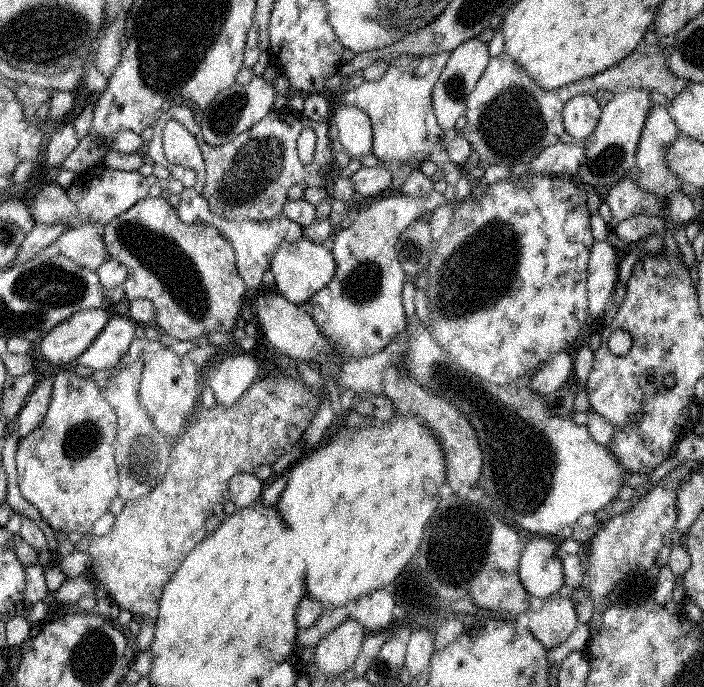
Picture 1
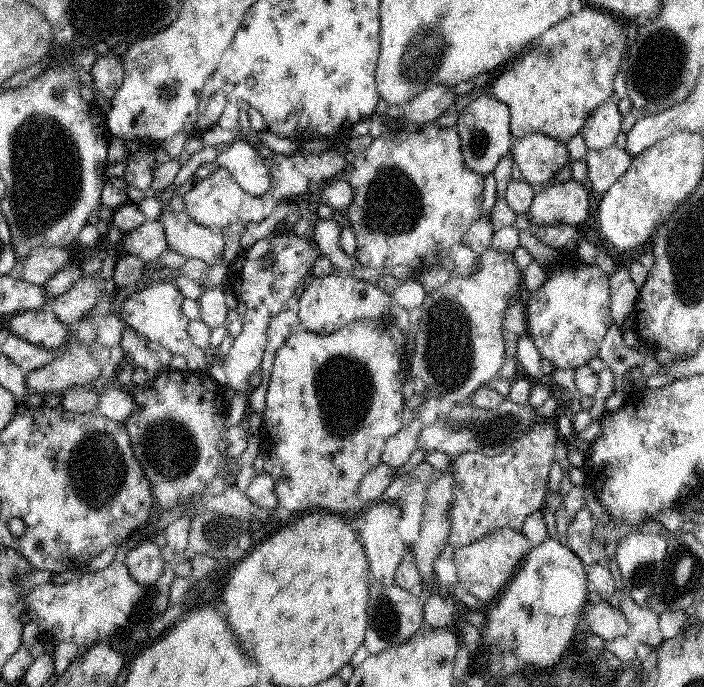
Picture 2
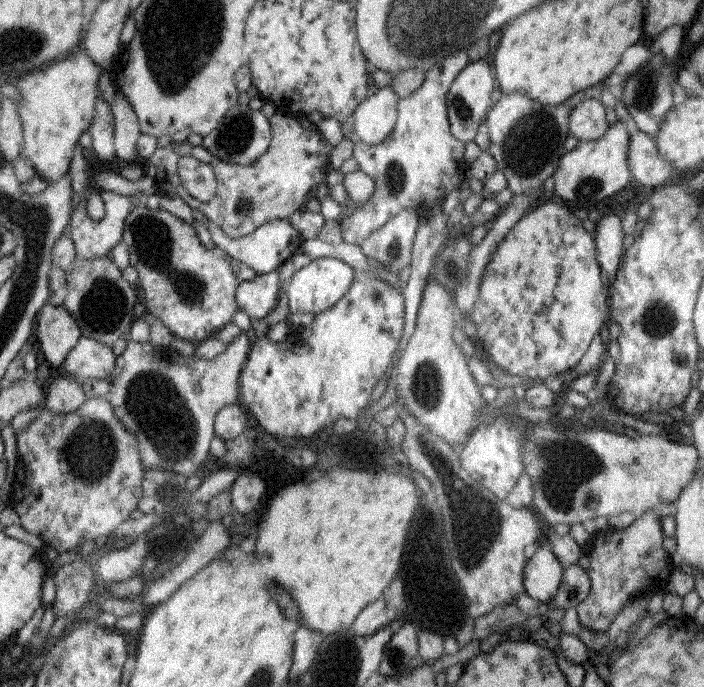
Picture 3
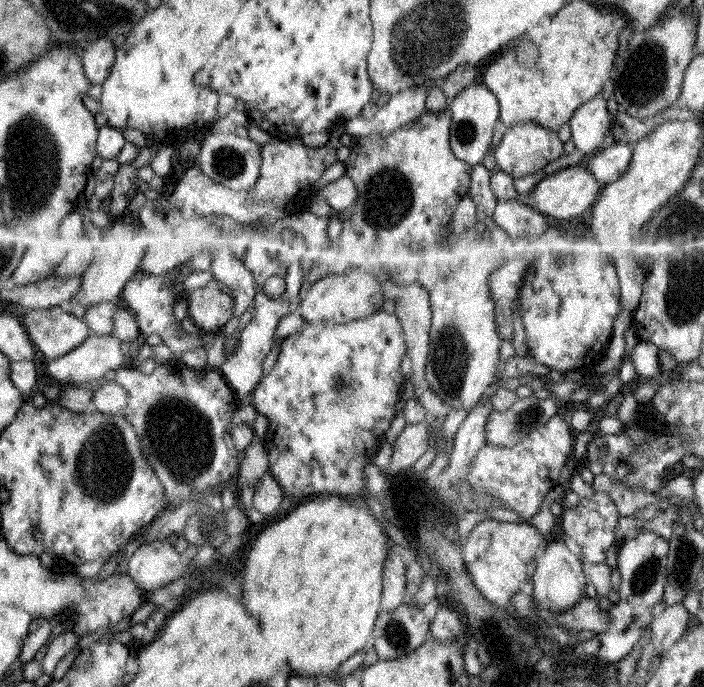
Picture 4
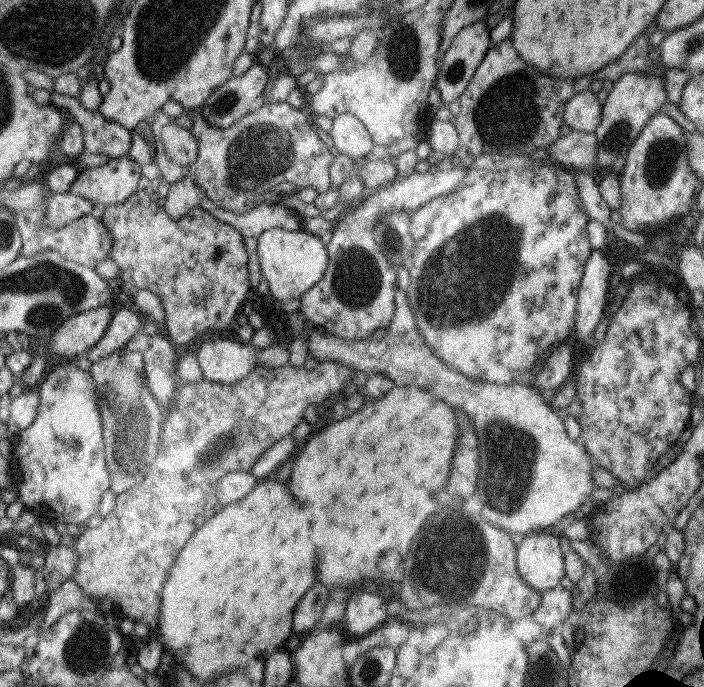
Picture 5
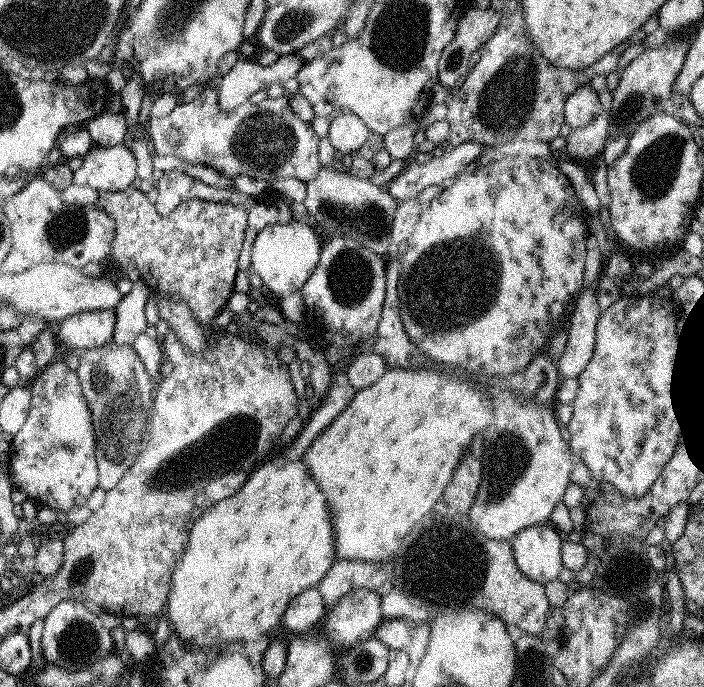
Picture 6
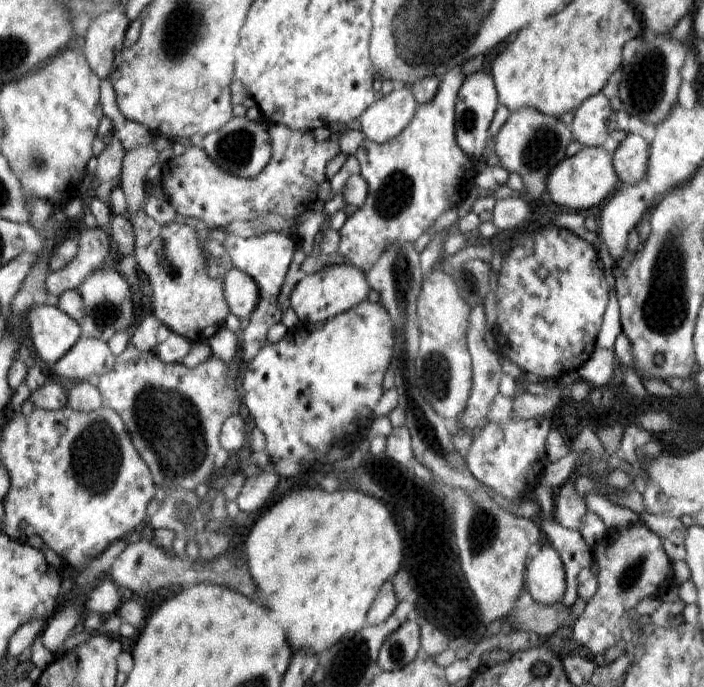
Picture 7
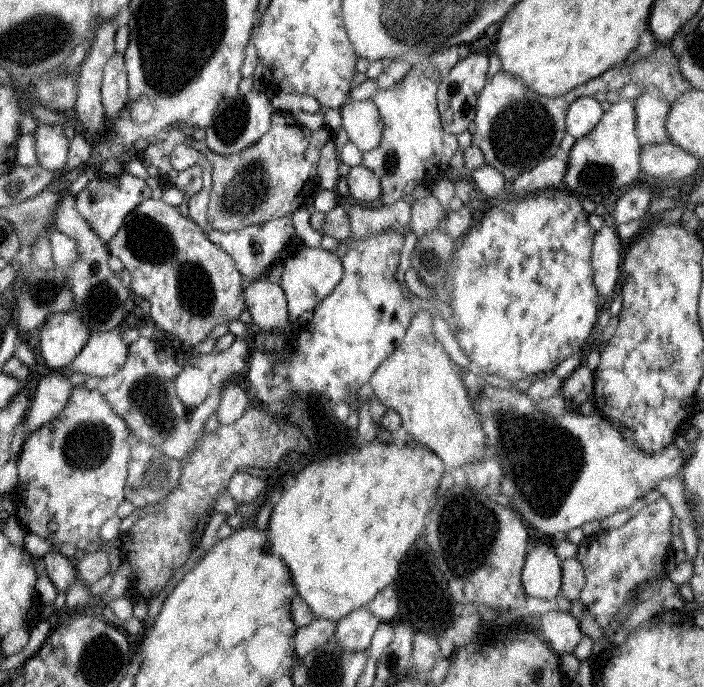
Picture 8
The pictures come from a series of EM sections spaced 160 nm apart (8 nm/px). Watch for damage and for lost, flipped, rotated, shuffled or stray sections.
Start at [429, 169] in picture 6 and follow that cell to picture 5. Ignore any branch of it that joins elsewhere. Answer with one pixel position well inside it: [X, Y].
[358, 296]

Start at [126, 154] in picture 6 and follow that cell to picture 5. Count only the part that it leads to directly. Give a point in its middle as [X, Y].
[116, 183]

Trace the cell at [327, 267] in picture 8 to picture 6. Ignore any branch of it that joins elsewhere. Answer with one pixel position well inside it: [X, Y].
[286, 257]

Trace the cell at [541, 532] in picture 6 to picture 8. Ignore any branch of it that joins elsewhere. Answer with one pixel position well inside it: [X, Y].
[542, 578]

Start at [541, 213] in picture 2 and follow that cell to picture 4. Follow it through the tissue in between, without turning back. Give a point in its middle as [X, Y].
[570, 192]

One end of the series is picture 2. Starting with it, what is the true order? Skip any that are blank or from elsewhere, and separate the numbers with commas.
2, 4, 7, 3, 8, 1, 5, 6

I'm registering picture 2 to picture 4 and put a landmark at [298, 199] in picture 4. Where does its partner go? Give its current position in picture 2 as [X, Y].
[306, 199]

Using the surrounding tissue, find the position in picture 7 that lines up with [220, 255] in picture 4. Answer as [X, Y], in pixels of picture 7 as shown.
[213, 257]

